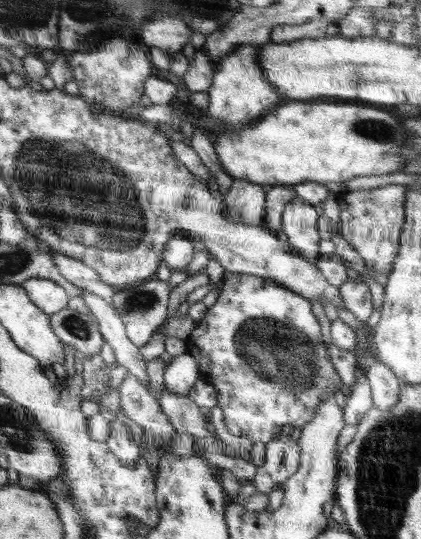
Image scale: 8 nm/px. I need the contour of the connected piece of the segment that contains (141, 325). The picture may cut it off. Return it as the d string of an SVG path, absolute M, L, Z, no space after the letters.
M156 277L132 284L125 289L115 289L112 304L126 326L126 335L138 348L145 346L150 341L155 330L169 315L170 291L168 281L161 281Z

